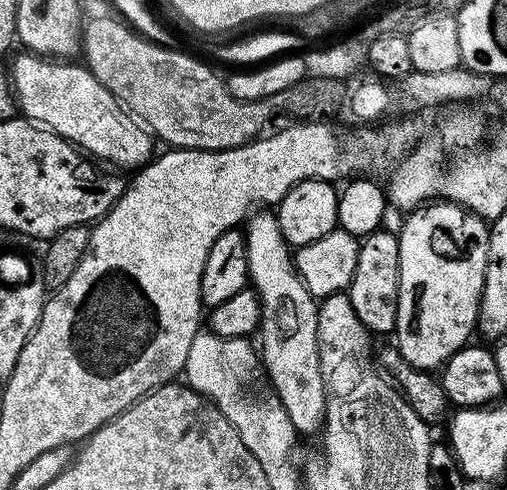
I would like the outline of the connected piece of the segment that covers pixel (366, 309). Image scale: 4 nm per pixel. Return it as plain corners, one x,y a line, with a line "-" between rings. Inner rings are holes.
381,228
368,235
360,243
358,268
354,268
354,280
347,288
350,304
358,312
358,320
373,335
391,335
398,320
398,280
400,279
399,237
388,228

